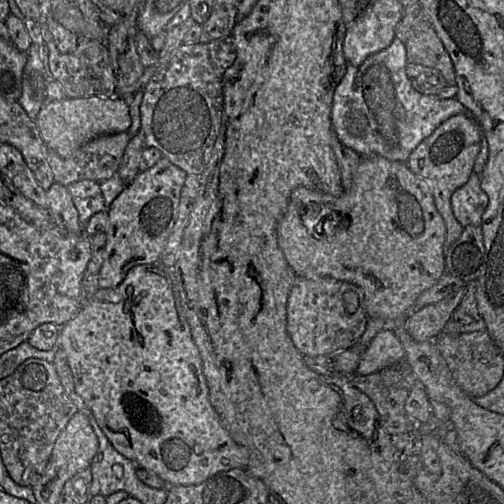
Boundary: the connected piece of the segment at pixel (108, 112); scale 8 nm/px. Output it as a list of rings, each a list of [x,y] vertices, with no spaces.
[[[118,96],[67,97],[47,101],[33,119],[48,150],[56,152],[61,157],[69,157],[82,144],[96,136],[126,132],[132,122],[129,105]]]

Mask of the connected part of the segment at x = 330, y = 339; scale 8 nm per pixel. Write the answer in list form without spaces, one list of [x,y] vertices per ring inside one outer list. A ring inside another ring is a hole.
[[[295,275],[287,304],[287,332],[303,357],[318,357],[346,350],[364,334],[369,317],[363,290],[333,278],[303,278]]]

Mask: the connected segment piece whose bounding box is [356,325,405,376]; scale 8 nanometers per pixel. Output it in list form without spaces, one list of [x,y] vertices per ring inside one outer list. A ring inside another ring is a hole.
[[[388,325],[371,340],[359,361],[356,373],[362,376],[380,371],[405,359],[403,344]]]

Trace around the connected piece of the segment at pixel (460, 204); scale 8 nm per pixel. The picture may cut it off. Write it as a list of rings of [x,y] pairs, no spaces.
[[[472,172],[468,181],[451,196],[451,209],[462,226],[480,226],[488,202],[487,194],[481,189],[480,174]]]

